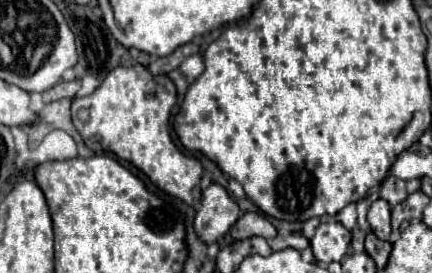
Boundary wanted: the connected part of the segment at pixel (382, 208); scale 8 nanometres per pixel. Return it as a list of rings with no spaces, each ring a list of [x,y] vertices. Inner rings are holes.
[[[375,200],[369,208],[369,214],[367,214],[367,220],[371,224],[371,230],[373,234],[379,238],[379,240],[389,240],[391,236],[391,208],[385,200]]]

